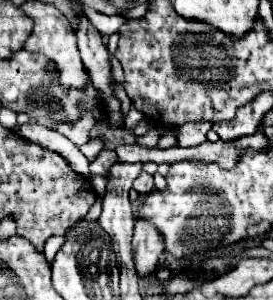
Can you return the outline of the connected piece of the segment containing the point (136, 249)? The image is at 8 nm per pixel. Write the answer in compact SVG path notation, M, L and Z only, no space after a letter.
M140 219L136 221L132 237L132 257L140 279L148 279L156 273L160 255L164 253L162 243L164 241L160 239L160 233L156 233L152 223L140 223Z

